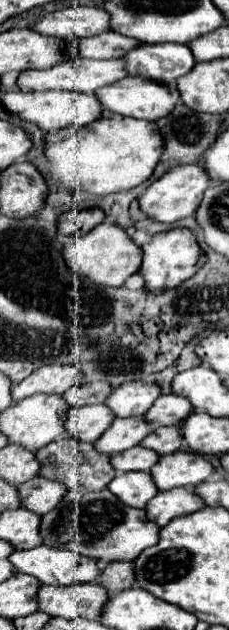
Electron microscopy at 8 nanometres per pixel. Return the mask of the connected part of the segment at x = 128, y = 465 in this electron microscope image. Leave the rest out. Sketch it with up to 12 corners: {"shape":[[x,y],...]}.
{"shape":[[137,445],[111,455],[115,471],[149,471],[159,455]]}

